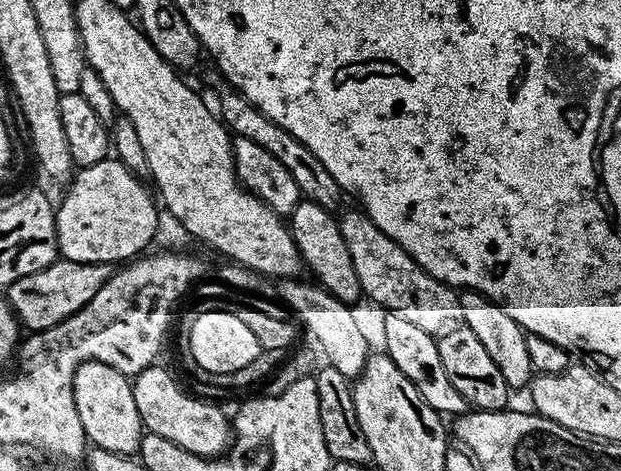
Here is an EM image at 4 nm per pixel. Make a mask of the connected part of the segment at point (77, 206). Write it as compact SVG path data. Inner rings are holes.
M106 158L91 166L81 168L68 185L68 187L70 186L69 193L62 198L61 204L59 200L55 208L58 253L71 262L110 266L116 265L118 262L132 261L138 254L144 253L148 249L145 247L152 242L153 235L157 232L159 204L154 193L152 191L149 193L141 184L144 183L129 172L127 166L123 166L121 161L116 158Z

